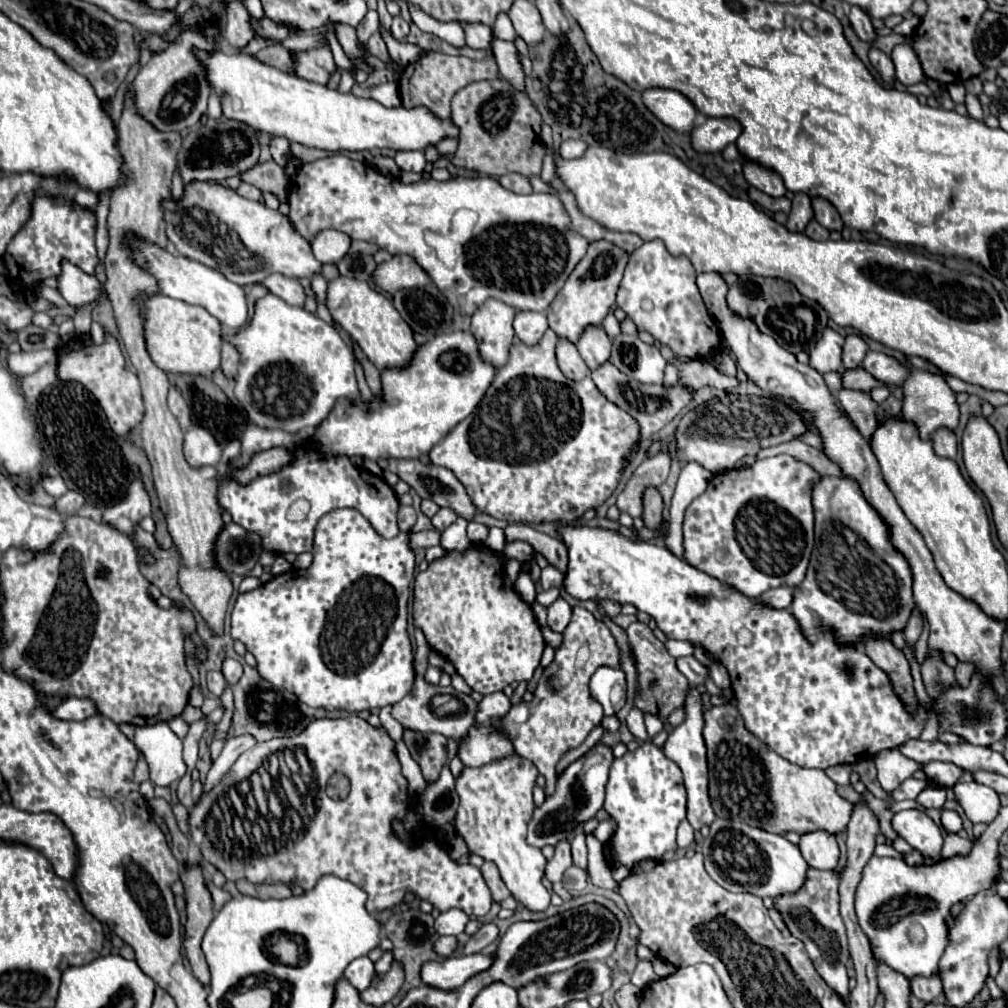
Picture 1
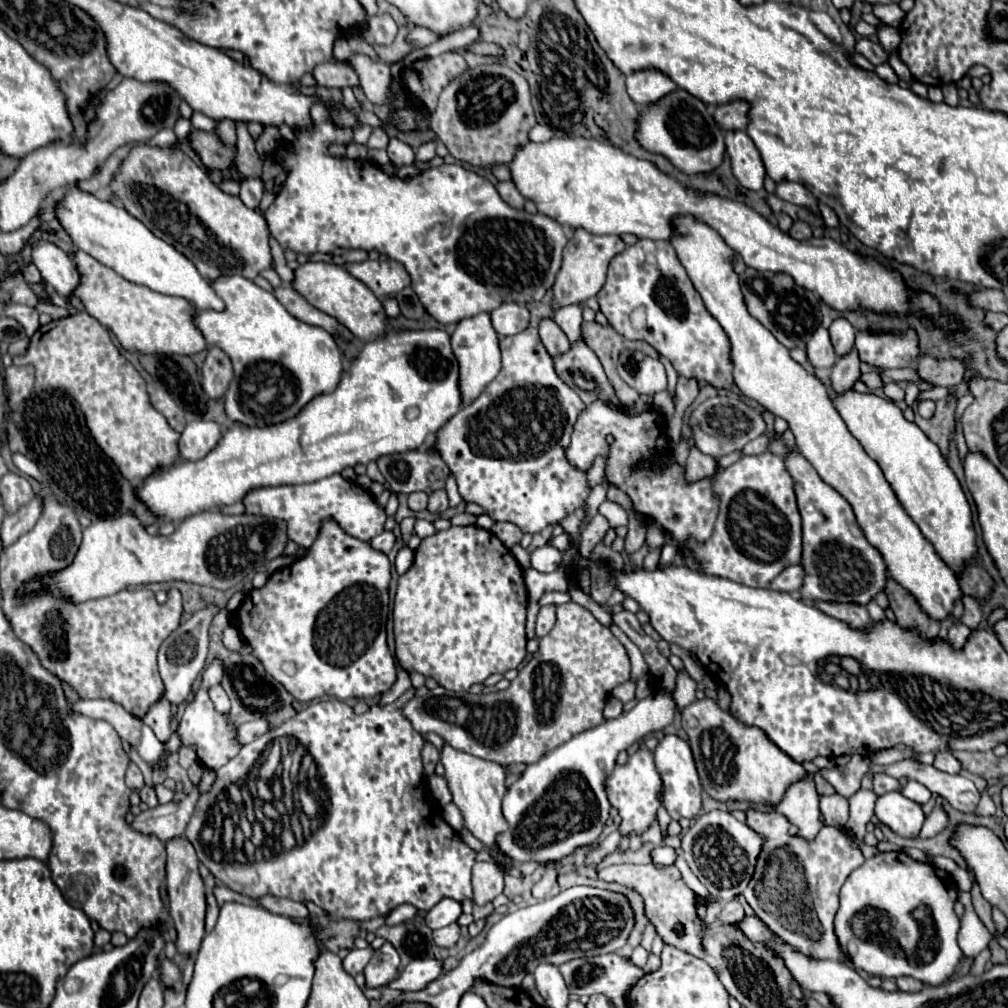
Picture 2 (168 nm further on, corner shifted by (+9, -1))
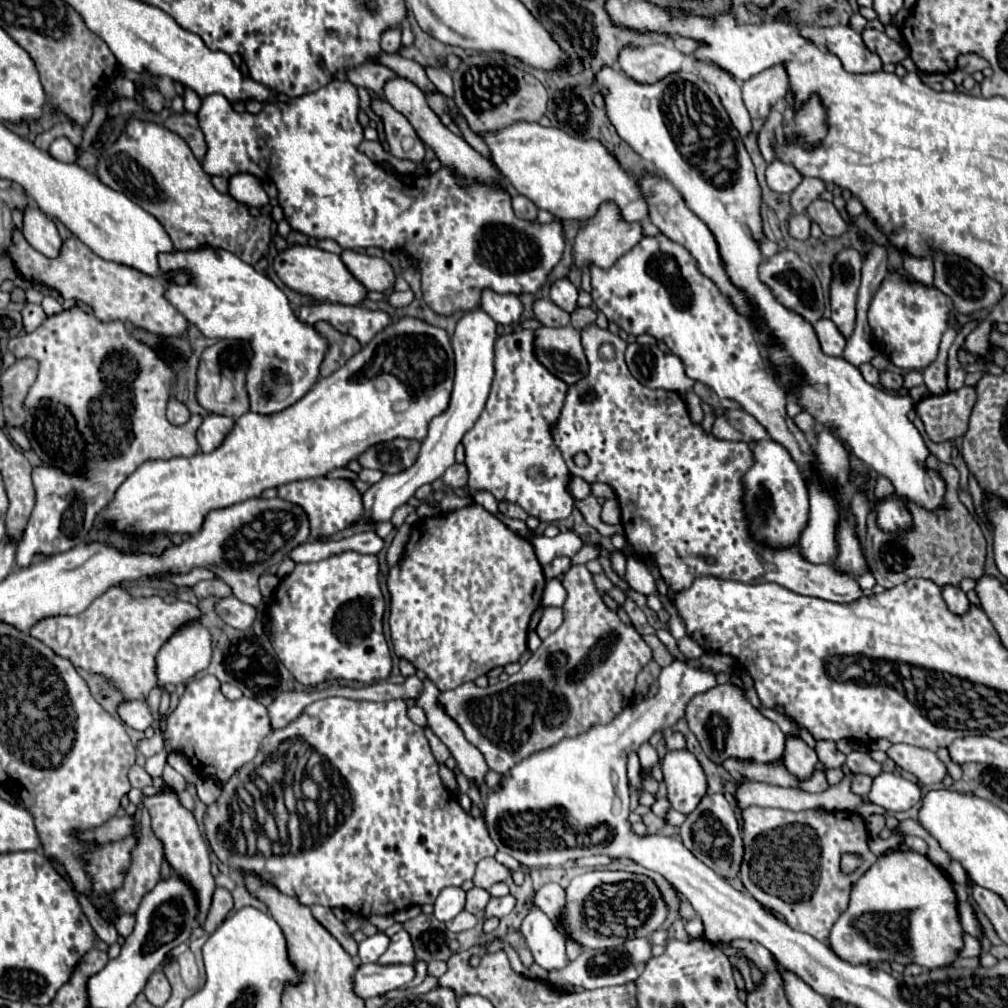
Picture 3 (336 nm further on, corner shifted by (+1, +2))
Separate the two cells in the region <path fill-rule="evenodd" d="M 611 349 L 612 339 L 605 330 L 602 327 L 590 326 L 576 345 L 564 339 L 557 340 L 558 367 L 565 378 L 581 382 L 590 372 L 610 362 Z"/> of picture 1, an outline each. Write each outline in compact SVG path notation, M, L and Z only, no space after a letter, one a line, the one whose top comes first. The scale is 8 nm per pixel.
M590 326L576 343L579 355L590 372L610 362L612 339L602 327Z
M558 339L556 358L562 374L565 375L565 378L571 379L571 381L581 382L590 374L590 370L586 367L585 361L581 358L576 345L573 345L573 343Z

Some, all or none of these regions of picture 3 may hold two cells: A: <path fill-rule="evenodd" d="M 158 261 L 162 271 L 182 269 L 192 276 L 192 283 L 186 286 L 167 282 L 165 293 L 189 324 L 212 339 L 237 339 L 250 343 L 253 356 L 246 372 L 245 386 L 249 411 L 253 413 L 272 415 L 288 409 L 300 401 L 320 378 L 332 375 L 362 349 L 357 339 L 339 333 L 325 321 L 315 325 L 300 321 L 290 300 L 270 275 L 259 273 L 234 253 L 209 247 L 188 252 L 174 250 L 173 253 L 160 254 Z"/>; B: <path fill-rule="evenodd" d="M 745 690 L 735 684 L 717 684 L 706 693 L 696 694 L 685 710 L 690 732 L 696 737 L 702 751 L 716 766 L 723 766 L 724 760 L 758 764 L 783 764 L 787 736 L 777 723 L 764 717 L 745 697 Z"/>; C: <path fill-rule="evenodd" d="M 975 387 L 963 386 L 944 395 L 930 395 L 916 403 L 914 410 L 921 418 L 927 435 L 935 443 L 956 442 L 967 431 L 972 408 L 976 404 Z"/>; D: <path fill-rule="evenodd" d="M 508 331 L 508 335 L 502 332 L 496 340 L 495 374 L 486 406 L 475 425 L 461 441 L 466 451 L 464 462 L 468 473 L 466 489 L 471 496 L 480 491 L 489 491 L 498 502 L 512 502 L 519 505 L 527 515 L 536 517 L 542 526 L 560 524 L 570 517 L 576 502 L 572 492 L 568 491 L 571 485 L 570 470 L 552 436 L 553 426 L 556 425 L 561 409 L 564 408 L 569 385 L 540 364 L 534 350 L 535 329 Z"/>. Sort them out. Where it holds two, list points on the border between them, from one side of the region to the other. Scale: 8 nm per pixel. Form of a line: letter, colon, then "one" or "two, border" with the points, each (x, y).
A: two, border (315, 325), (315, 328), (328, 342), (328, 348), (319, 370), (321, 377)
B: one
C: one
D: one

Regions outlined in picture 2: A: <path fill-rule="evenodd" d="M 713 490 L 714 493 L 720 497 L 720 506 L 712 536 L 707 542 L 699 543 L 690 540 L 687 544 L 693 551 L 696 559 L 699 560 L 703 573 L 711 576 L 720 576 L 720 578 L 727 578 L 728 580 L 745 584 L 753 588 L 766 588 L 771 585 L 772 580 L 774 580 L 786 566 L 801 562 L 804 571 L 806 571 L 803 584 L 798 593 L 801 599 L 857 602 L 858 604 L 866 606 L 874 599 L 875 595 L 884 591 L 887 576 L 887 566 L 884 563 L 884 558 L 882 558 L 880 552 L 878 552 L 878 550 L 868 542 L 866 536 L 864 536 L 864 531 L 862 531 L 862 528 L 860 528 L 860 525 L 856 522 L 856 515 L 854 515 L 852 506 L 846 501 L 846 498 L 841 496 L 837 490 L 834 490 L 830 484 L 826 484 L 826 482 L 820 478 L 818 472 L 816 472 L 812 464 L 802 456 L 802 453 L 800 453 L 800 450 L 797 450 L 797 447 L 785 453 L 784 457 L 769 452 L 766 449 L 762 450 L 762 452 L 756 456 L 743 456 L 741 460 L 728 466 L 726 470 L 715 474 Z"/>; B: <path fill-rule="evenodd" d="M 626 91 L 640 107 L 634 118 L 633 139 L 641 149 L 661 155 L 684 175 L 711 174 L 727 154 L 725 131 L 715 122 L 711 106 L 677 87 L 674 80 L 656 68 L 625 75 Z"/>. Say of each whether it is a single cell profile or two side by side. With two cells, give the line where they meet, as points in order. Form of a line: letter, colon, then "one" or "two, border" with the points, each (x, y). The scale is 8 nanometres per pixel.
A: two, border (783, 457), (785, 470), (793, 482), (796, 507), (801, 519), (801, 561)
B: two, border (676, 87), (658, 99), (651, 100), (640, 107)

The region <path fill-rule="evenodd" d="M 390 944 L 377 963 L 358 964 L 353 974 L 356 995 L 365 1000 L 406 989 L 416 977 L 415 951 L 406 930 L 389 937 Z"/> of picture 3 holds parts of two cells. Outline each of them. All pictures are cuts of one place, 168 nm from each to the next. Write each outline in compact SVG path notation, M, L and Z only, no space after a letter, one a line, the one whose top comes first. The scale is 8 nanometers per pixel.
M400 930L389 937L390 944L383 955L380 955L380 965L413 964L415 962L415 951L406 930Z
M377 963L358 964L353 974L353 988L356 995L365 1000L385 996L387 992L406 989L416 977L414 964L380 965Z

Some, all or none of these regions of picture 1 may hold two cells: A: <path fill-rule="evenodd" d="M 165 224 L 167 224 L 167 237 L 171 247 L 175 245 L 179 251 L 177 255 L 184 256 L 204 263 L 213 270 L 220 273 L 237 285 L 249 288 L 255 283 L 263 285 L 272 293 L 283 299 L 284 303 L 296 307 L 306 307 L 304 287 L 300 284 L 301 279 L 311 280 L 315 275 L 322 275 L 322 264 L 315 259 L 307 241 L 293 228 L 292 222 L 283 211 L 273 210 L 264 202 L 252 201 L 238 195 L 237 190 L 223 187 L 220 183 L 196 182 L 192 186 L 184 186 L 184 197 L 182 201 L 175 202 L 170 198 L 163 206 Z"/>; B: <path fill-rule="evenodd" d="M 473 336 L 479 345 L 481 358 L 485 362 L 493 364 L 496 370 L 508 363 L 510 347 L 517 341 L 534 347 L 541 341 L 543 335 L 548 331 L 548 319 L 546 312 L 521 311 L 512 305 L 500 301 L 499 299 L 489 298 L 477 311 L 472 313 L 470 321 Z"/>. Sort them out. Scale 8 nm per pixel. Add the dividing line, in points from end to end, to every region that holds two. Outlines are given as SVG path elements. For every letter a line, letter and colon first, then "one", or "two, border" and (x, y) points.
A: two, border (299, 280), (281, 272), (273, 272), (257, 282)
B: two, border (518, 310), (512, 323), (512, 329), (516, 338)

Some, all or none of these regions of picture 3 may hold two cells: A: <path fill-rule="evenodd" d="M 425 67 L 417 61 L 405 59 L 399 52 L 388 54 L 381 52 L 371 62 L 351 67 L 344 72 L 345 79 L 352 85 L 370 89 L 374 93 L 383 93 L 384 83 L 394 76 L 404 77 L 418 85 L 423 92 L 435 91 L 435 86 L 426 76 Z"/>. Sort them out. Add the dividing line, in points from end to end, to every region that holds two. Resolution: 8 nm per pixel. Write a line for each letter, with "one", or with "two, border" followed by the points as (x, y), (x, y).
A: two, border (372, 61), (383, 64), (395, 75)

